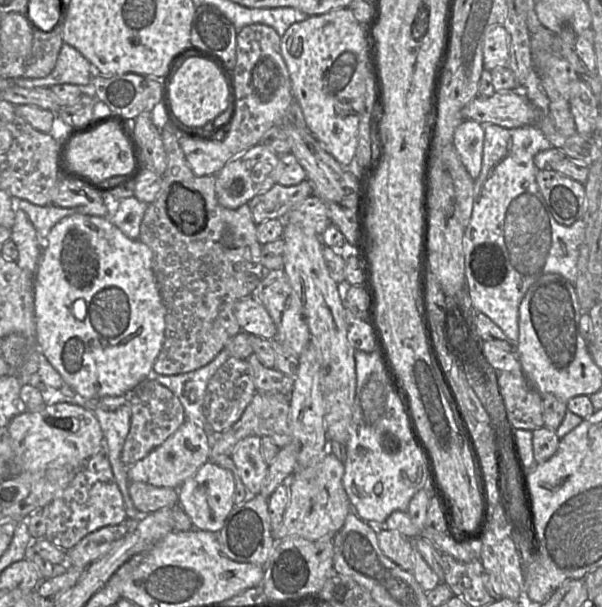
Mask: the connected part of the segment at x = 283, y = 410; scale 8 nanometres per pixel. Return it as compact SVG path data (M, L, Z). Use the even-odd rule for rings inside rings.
M256 392L240 419L221 434L209 434L211 438L210 458L230 456L236 444L248 436L270 437L282 448L292 441L289 427L289 396L282 393Z

